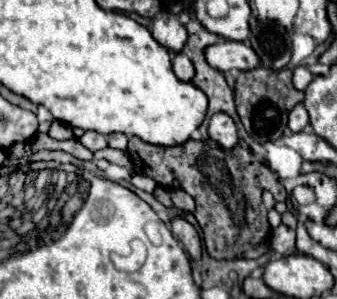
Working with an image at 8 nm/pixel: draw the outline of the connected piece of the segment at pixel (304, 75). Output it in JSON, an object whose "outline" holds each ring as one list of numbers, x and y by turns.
{"outline":[[296,67,294,69,294,77,292,77,292,83,296,89,304,91,308,87,308,83,312,81,312,73,306,69,306,67]]}

